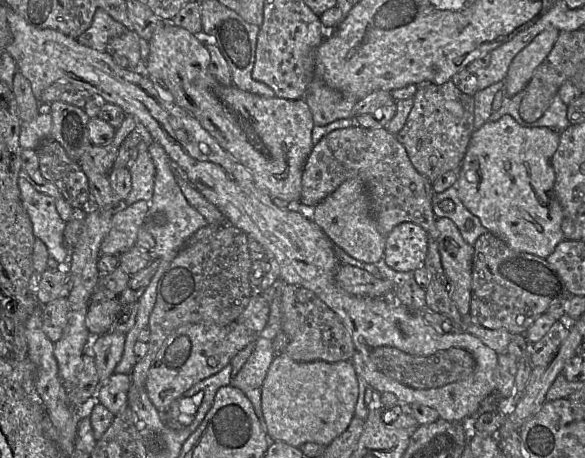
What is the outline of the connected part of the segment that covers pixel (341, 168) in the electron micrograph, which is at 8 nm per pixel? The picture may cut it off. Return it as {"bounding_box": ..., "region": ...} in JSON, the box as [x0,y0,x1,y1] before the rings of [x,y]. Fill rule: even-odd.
{"bounding_box":[301,125,466,331],"region":[[[353,125],[337,129],[313,146],[302,174],[301,207],[308,210],[322,202],[348,179],[359,178],[366,185],[378,230],[385,237],[403,222],[420,225],[427,233],[428,252],[425,267],[429,272],[426,310],[446,315],[455,330],[466,331],[466,324],[450,297],[439,252],[439,232],[432,208],[433,183],[413,167],[404,146],[386,128],[370,129]]]}

